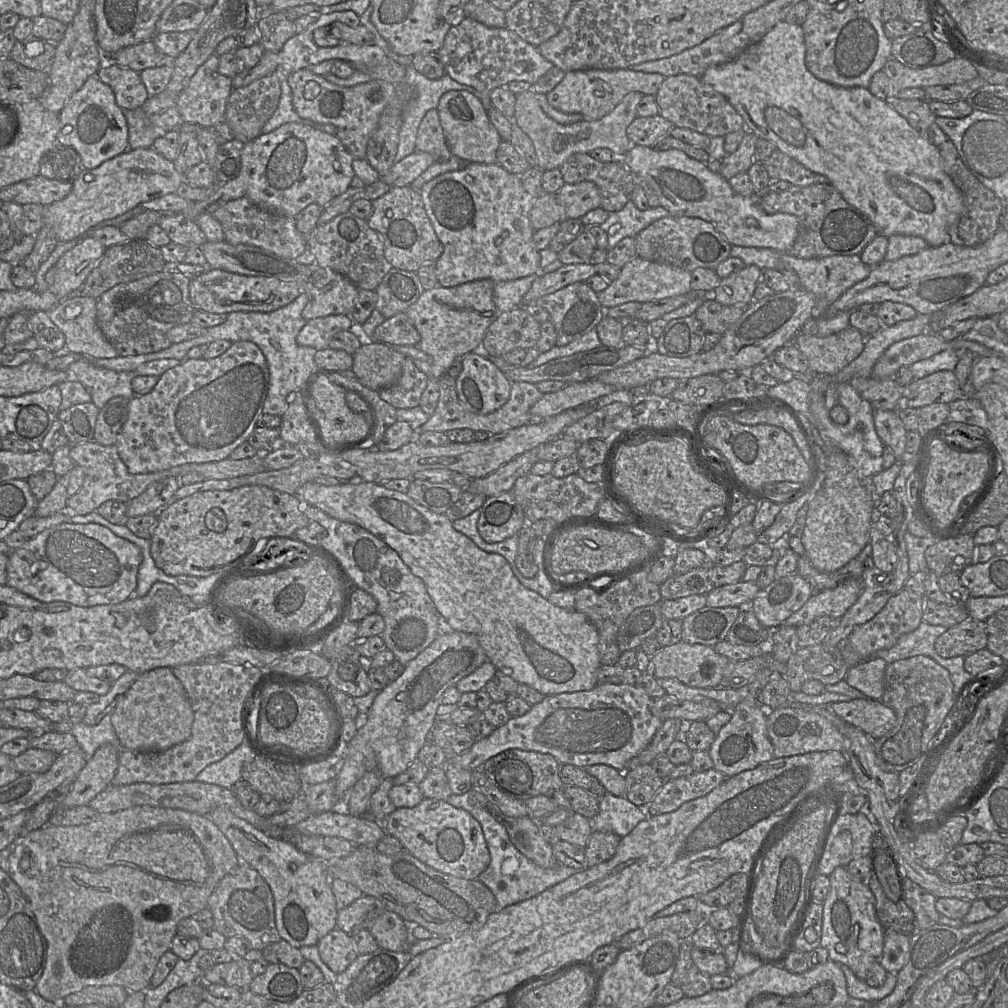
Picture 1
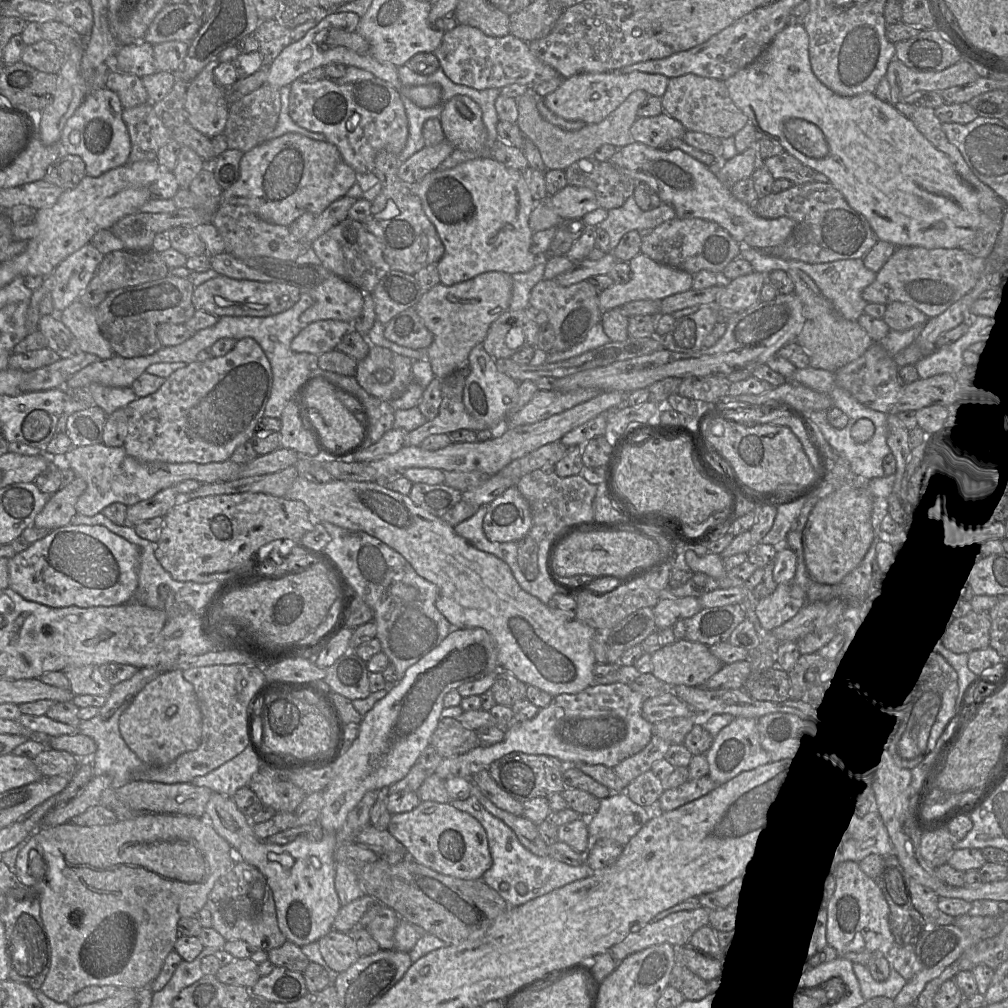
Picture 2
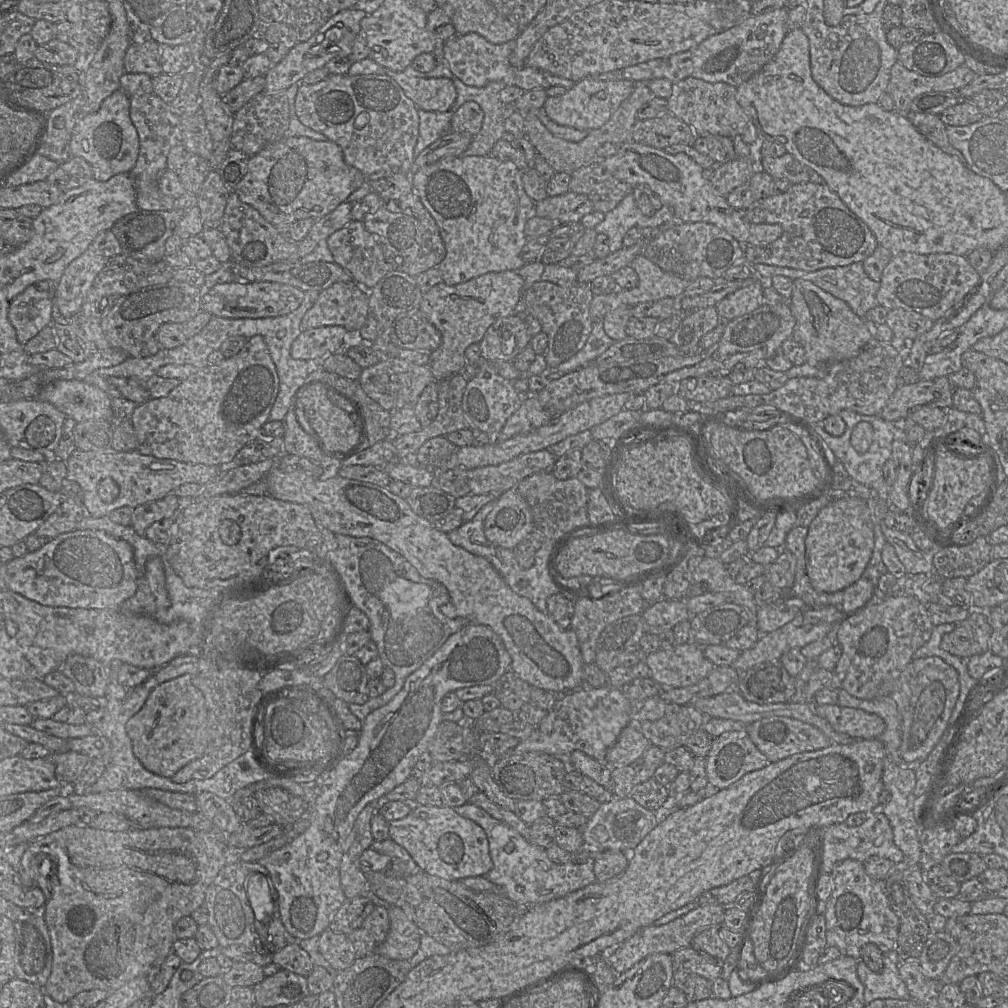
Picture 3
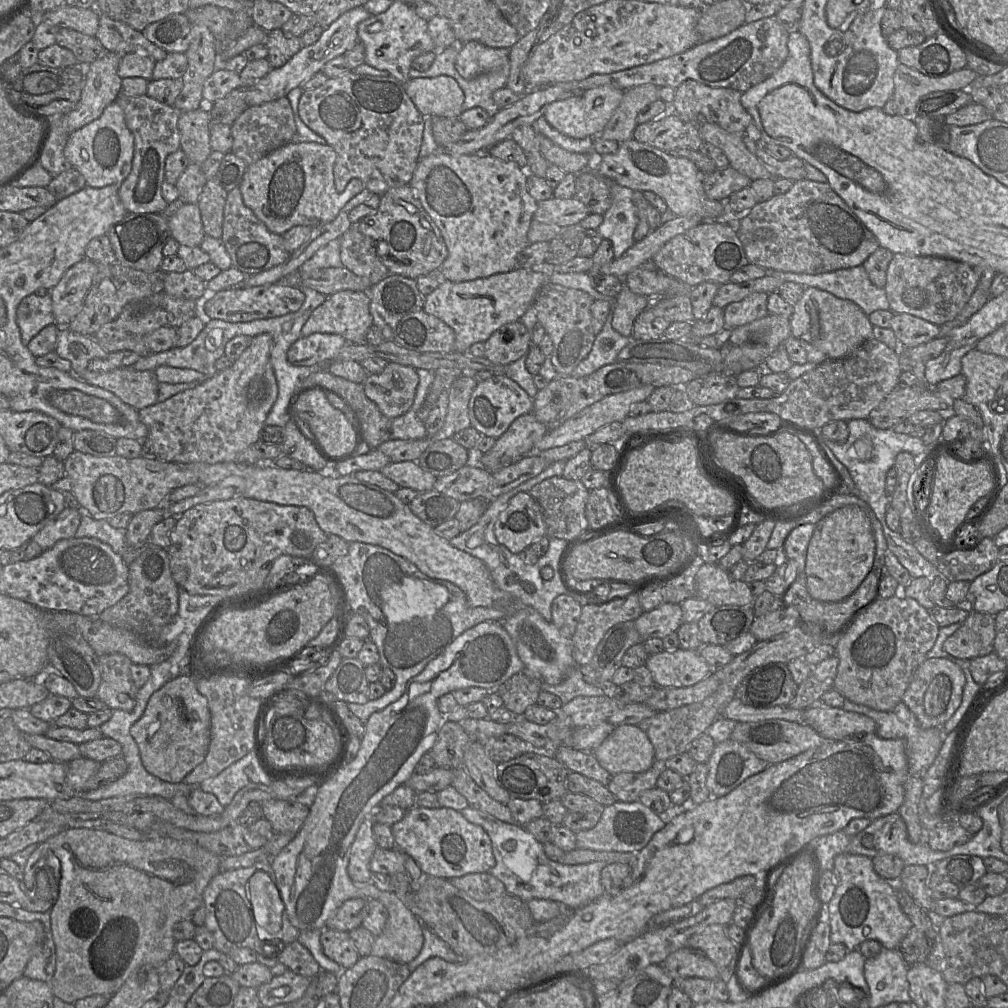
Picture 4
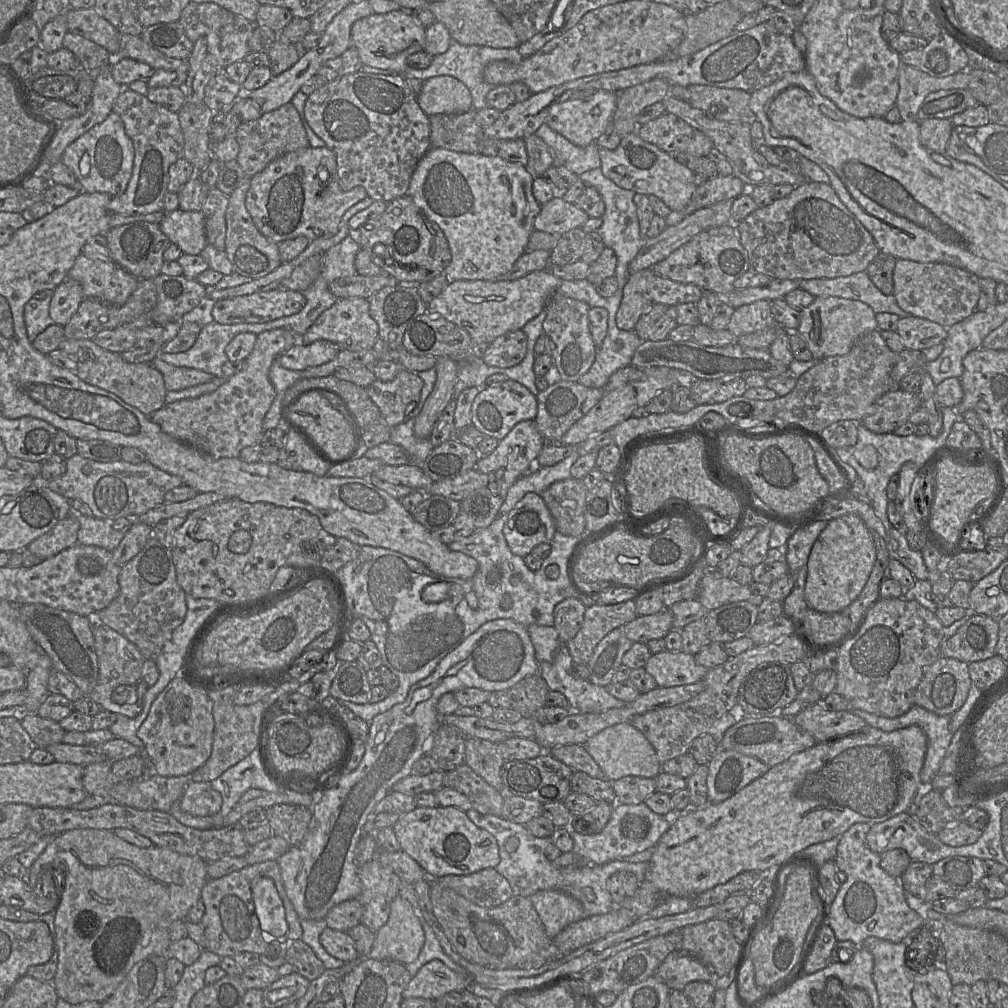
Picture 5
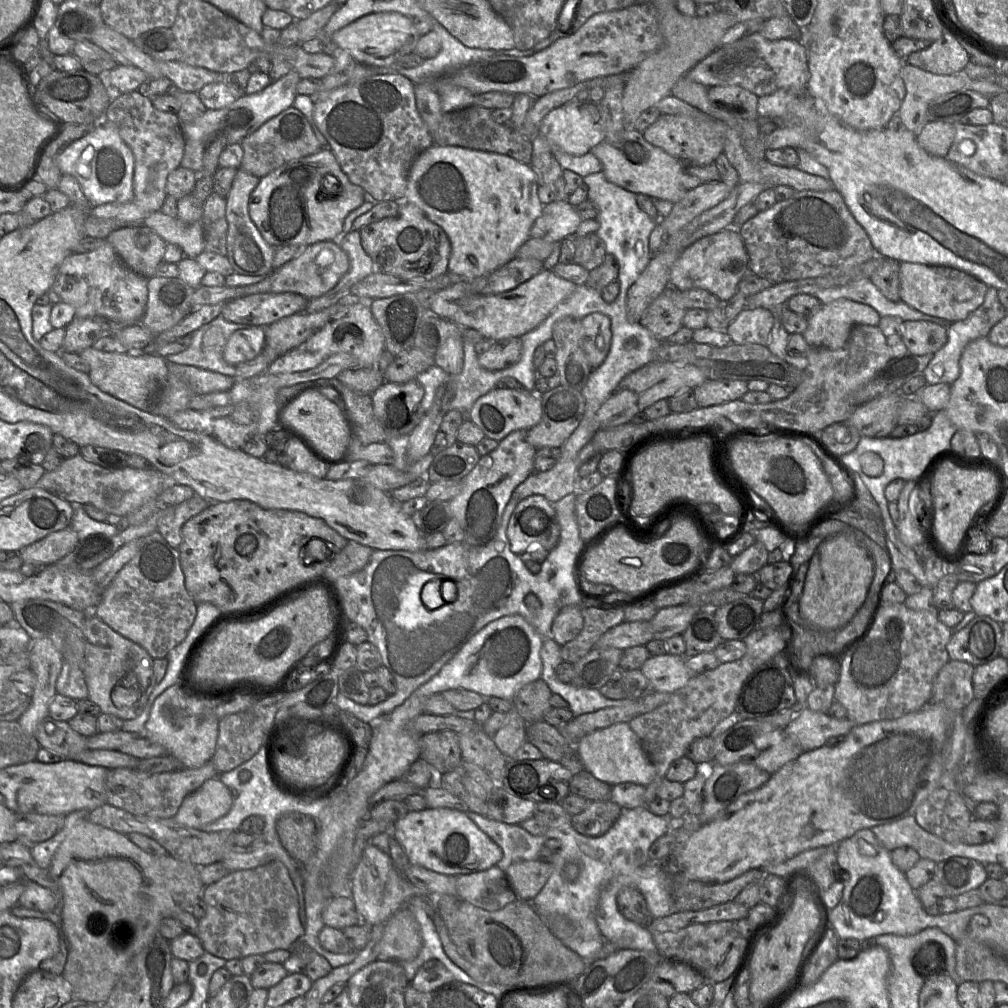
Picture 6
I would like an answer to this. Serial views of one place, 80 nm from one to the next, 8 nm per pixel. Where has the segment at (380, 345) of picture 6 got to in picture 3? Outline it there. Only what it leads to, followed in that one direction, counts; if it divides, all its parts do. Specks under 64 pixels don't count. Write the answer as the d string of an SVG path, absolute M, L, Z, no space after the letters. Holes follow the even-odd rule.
M355 282L334 283L319 292L315 304L301 321L301 331L341 326L357 334L369 315L368 291Z

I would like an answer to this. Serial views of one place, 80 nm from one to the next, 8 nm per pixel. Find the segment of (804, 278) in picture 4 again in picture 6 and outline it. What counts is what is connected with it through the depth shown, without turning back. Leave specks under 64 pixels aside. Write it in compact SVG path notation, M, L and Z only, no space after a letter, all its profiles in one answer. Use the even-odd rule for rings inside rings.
M863 278L847 285L820 290L814 296L822 303L829 304L837 299L848 299L872 307L880 317L895 316L902 321L929 321L948 329L951 322L925 315L902 301L892 302L887 299L868 278Z

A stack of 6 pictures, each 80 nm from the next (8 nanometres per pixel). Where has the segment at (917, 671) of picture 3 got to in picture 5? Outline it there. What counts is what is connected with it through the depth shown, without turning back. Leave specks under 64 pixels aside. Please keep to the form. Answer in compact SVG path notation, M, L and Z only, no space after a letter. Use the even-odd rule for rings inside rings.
M940 657L925 669L914 704L938 716L951 716L965 703L971 685L968 663Z

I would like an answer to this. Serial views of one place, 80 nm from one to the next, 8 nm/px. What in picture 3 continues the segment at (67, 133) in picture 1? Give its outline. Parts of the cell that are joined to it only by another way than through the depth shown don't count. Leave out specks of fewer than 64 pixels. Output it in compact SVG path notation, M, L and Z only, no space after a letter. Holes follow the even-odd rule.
M118 89L101 104L98 111L80 118L69 142L72 157L83 158L92 168L93 179L107 181L120 173L129 173L139 154L138 133L130 119L130 97Z

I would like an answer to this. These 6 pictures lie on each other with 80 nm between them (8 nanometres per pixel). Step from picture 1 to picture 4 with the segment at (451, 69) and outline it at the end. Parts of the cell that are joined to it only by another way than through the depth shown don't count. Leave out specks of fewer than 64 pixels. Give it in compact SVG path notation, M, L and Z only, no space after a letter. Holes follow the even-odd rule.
M474 40L459 45L455 68L467 80L509 62L509 48L493 48Z

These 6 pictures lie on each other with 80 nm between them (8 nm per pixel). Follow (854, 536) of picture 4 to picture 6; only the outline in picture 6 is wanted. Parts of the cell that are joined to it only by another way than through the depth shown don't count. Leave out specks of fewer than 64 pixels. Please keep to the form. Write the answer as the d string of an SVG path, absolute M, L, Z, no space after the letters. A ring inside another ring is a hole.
M850 535L826 538L809 561L799 601L799 615L809 625L822 630L838 630L847 625L866 600L874 578L868 553Z

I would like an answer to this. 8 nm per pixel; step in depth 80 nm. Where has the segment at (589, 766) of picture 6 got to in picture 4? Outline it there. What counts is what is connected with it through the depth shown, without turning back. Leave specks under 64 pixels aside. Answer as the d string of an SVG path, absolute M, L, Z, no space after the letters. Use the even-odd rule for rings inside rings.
M631 724L615 726L611 734L593 751L593 755L611 776L621 772L645 772L655 761L655 750L648 736L638 725Z

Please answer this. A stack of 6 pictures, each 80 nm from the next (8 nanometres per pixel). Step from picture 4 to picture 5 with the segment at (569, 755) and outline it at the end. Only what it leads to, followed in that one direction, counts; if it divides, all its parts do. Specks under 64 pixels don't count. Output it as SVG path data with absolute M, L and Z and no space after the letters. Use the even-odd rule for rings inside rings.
M567 744L553 747L548 752L574 772L584 772L593 778L606 779L599 765L583 745Z

